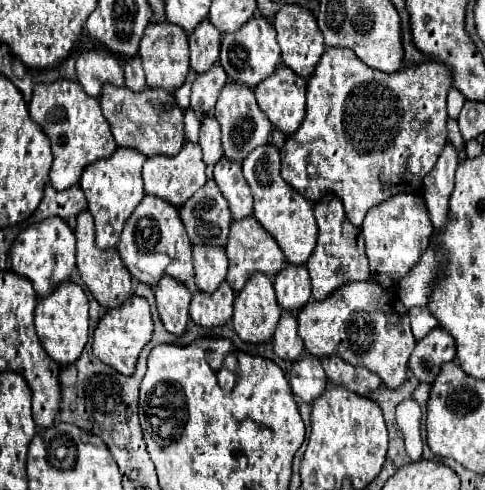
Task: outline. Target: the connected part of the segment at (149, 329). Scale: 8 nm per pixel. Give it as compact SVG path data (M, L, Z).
M131 296L123 306L109 310L97 324L93 334L93 354L101 362L121 372L123 376L133 376L139 352L151 340L151 334L153 334L153 320L147 300L141 296Z

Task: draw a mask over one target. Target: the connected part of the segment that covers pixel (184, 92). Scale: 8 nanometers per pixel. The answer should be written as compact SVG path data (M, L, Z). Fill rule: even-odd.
M185 82L177 92L175 92L175 102L181 110L187 110L189 108L189 94L191 94L191 84Z

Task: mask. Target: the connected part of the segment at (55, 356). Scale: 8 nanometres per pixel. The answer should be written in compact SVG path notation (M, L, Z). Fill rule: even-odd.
M65 282L49 298L37 302L35 328L51 360L55 360L59 366L69 366L77 362L89 336L89 302L83 288L75 282Z

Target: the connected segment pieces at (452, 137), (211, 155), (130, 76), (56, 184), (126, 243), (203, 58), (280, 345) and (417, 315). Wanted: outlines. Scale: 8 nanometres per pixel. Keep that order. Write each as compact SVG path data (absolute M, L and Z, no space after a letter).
M448 118L447 130L448 140L456 147L457 151L460 152L464 146L464 140L458 127L457 120Z
M205 116L201 122L199 146L203 150L203 162L207 166L215 166L223 158L223 154L221 154L221 132L219 132L217 120L213 116Z
M139 56L129 58L123 70L125 70L125 86L133 92L141 92L145 88L145 74L141 68L141 58Z
M57 80L51 84L37 84L29 104L29 116L41 126L41 130L51 140L53 166L49 178L55 190L71 188L73 184L79 182L81 172L87 164L99 158L109 158L117 150L109 124L101 114L99 100L85 94L77 80Z
M145 196L141 204L133 210L129 220L125 222L125 228L117 244L117 252L131 278L147 286L157 286L157 282L163 276L171 276L179 282L189 282L193 278L191 250L193 246L185 234L185 226L179 218L177 208L153 196Z
M201 22L193 34L189 34L191 68L195 72L207 72L219 60L221 32L211 22Z
M289 312L281 314L273 336L273 350L279 358L295 362L303 354L303 340L297 334L297 318Z
M413 308L413 310L409 310L409 318L411 318L413 336L417 340L421 340L423 336L427 336L439 324L437 318L427 308Z

